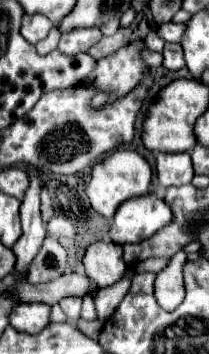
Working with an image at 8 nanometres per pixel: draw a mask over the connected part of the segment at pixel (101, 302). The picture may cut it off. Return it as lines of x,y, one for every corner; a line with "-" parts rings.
124,277
112,287
96,291
96,313
100,321
106,321
112,315
112,311
116,311
116,307
120,305
120,299
128,293
128,287
130,287
130,279

